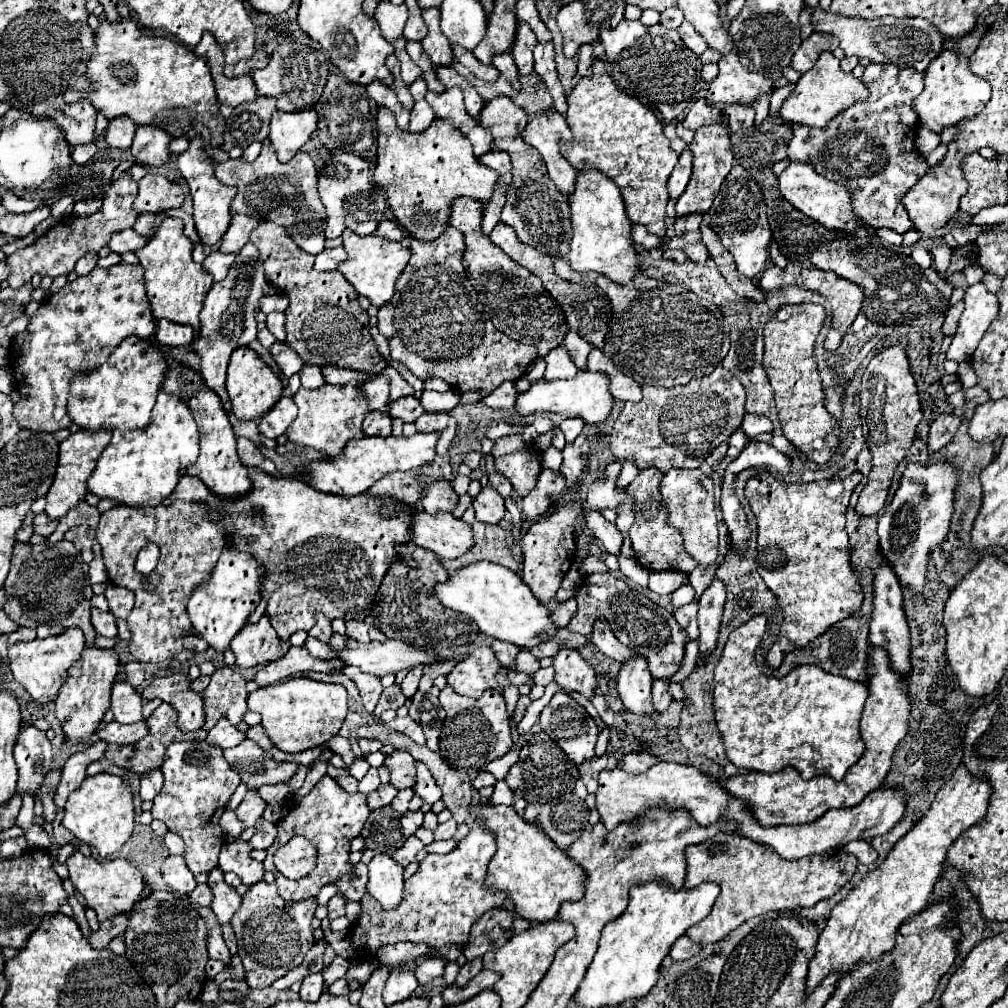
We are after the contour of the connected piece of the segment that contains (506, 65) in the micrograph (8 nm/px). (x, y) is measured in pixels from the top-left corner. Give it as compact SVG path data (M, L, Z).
M503 52L503 54L497 54L493 58L493 66L509 80L509 84L513 88L519 88L519 74L517 74L517 66L513 62L513 56L509 52Z

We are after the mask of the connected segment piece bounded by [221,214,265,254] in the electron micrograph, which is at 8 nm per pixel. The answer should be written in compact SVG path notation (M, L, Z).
M233 214L233 220L231 220L231 226L229 226L229 232L223 236L221 240L221 250L223 252L235 252L249 242L249 234L251 230L255 230L261 222L261 218L247 218L247 216L241 216L241 214Z

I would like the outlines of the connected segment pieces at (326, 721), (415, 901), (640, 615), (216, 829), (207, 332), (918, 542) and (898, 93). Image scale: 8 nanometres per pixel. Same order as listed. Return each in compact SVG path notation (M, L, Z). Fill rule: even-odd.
M291 678L287 682L257 688L249 694L249 710L259 712L263 728L273 744L283 752L303 752L331 740L347 716L347 690L341 684L325 684L309 678Z
M477 826L471 828L451 854L427 854L419 864L419 872L405 882L403 900L397 908L383 910L371 894L365 894L361 900L361 918L357 920L351 936L357 954L373 956L379 948L393 942L425 942L431 948L447 944L465 946L469 942L473 922L477 922L485 912L501 906L507 898L505 892L485 886L487 866L495 852L495 834L485 826Z
M589 574L583 578L577 594L577 612L571 618L571 622L567 624L569 630L589 636L593 632L593 624L601 618L607 620L613 634L617 636L617 640L623 642L633 642L633 650L637 650L641 656L647 658L649 670L653 678L671 678L683 660L683 652L685 652L685 642L687 642L687 634L685 630L681 630L681 626L677 626L677 620L673 618L673 612L651 602L647 596L643 594L635 594L635 590L631 590L625 580L613 576L613 574Z
M207 740L199 742L173 742L165 752L163 762L165 784L153 800L153 818L167 824L185 842L185 862L193 874L209 874L217 866L217 856L223 846L223 830L219 826L221 814L227 810L231 794L241 784L241 778L231 770L219 746L209 746Z
M249 242L247 246L241 248L237 262L231 266L227 278L223 282L217 282L209 290L205 304L203 304L203 310L201 310L201 334L193 342L193 348L201 358L199 374L205 382L205 386L209 390L217 392L225 406L229 406L229 398L227 398L227 390L225 390L227 362L229 362L229 356L235 348L247 346L251 340L255 340L255 334L257 334L257 328L255 328L257 320L255 318L259 312L259 298L263 296L265 284L267 284L267 280L263 274L259 252Z
M945 462L935 464L909 464L903 472L899 490L879 518L879 544L889 566L895 570L901 584L921 592L925 584L925 568L931 550L949 532L953 514L953 490L957 486L957 470Z
M869 64L861 80L871 92L867 102L857 102L822 128L789 124L793 140L787 146L787 156L793 162L813 164L819 174L845 186L851 194L851 204L857 216L865 224L905 234L915 226L909 222L907 210L899 202L909 188L913 188L915 182L931 170L925 156L915 148L917 114L911 110L913 100L923 92L923 74L915 68ZM869 116L871 120L867 120Z

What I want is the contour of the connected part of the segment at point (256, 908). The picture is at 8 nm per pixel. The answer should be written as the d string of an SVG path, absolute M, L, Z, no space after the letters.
M257 882L247 890L247 894L243 896L243 904L231 918L231 926L237 936L237 948L245 968L245 982L249 984L249 988L267 988L277 978L285 976L289 970L297 968L303 962L305 954L315 944L311 928L315 908L315 898L305 898L301 902L285 902L277 892L275 882Z

